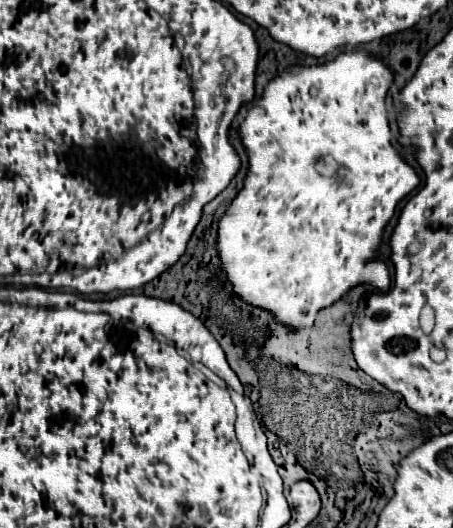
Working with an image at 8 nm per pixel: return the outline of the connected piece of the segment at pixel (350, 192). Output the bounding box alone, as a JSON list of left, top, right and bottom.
[218,49,420,331]

